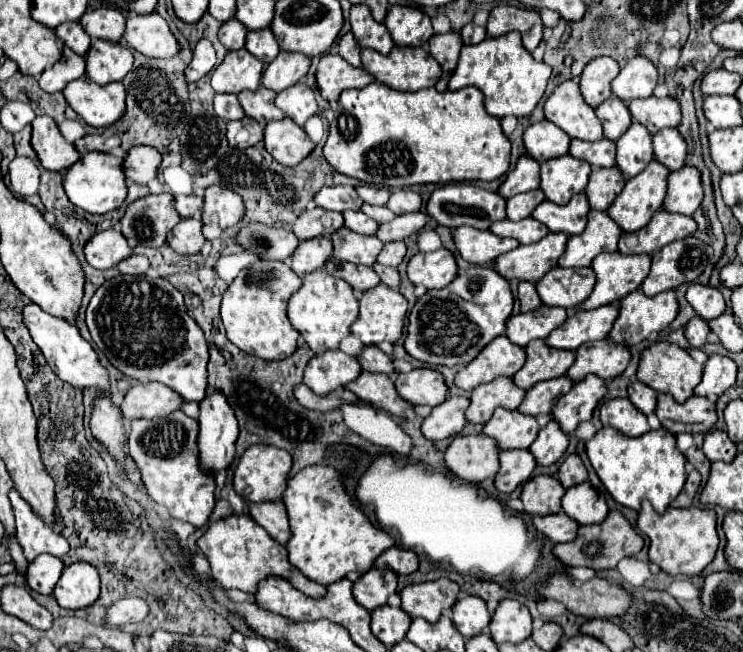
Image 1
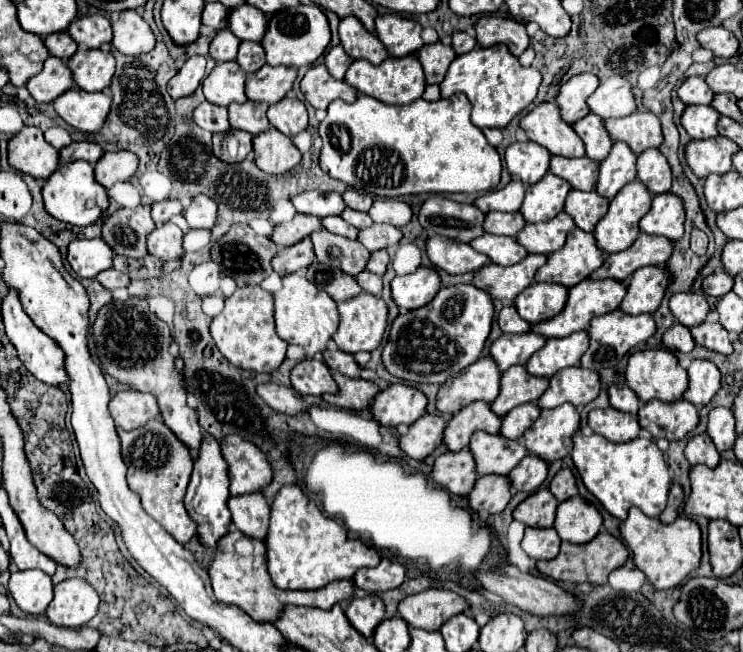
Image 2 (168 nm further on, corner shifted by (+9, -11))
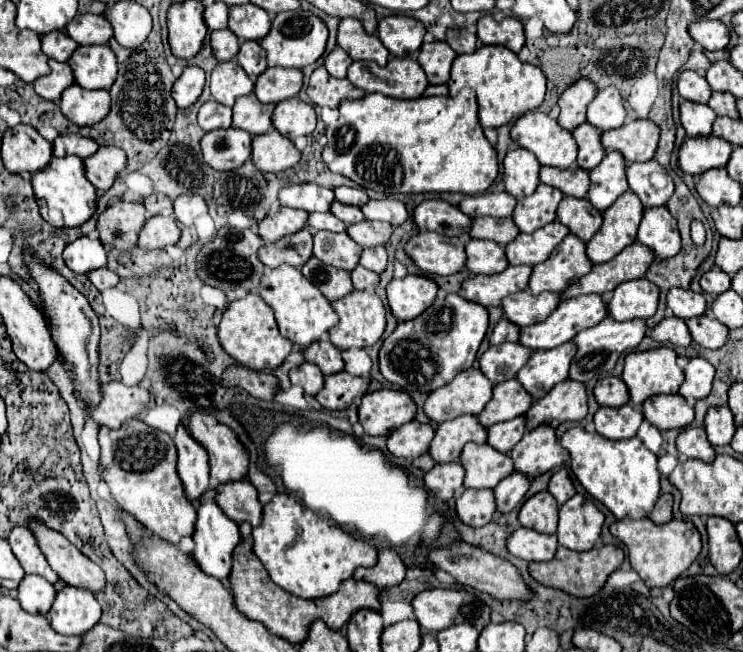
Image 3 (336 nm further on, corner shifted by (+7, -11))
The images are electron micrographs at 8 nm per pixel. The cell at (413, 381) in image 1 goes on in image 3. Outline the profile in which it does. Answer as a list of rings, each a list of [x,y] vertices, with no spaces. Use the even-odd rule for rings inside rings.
[[[377,390],[377,392],[369,392],[363,396],[357,414],[359,414],[359,422],[365,428],[365,434],[369,436],[389,436],[395,428],[411,422],[415,418],[415,402],[409,398],[407,392],[403,390]]]

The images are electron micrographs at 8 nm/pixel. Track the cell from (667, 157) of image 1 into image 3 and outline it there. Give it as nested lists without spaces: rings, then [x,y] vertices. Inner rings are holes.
[[[657,160],[629,164],[627,182],[629,190],[639,196],[643,208],[665,206],[673,194],[673,180]]]

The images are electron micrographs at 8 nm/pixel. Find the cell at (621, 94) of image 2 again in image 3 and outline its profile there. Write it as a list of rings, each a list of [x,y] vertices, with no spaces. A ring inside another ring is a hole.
[[[617,88],[601,90],[587,108],[587,122],[599,128],[601,132],[619,128],[625,122],[625,108]]]

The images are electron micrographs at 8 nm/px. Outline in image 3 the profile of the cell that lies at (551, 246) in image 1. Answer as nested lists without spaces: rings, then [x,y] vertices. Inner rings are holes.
[[[507,266],[499,274],[479,274],[471,276],[461,284],[461,294],[465,300],[477,302],[485,308],[499,306],[503,296],[521,292],[527,288],[531,276],[531,266]]]

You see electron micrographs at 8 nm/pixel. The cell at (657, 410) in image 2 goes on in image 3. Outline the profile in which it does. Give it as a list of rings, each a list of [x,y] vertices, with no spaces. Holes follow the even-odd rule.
[[[657,394],[643,402],[643,416],[659,430],[687,428],[693,422],[693,408],[679,394]]]

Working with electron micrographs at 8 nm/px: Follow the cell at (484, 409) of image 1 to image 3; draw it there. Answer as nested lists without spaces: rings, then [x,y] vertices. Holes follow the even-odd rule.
[[[465,414],[437,426],[435,436],[429,444],[429,456],[437,464],[459,462],[459,452],[467,442],[483,444],[485,440],[487,440],[487,430],[479,424],[477,416]]]

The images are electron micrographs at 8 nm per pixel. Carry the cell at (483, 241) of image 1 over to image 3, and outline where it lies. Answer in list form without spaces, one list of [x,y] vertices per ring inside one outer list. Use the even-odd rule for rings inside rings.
[[[419,232],[411,236],[405,244],[405,254],[425,274],[439,274],[439,276],[463,270],[463,262],[467,260],[463,242],[453,244],[451,238],[439,240],[439,234],[435,232]]]

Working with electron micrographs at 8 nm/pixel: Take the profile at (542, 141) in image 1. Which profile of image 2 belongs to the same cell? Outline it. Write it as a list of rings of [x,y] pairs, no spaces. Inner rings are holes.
[[[515,142],[505,152],[505,164],[513,178],[523,180],[523,184],[535,184],[549,170],[551,154],[535,142]]]

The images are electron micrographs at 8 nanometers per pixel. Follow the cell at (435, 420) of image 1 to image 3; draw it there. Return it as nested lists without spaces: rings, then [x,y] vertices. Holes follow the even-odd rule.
[[[407,422],[389,434],[387,450],[397,458],[417,458],[427,452],[433,434],[435,430],[431,424]]]

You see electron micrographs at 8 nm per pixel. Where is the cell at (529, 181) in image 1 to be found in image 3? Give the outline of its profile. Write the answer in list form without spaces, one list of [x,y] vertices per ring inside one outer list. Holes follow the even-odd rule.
[[[489,192],[479,196],[465,196],[459,204],[459,210],[471,218],[477,216],[493,216],[493,218],[507,218],[511,216],[517,200],[507,192]]]

